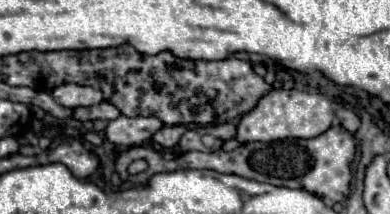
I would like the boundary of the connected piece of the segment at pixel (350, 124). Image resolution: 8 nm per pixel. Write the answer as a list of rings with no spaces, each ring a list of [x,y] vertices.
[[[339,108],[339,110],[337,110],[337,120],[339,120],[339,124],[341,124],[349,134],[355,134],[357,128],[359,128],[359,116],[357,116],[353,110]]]

